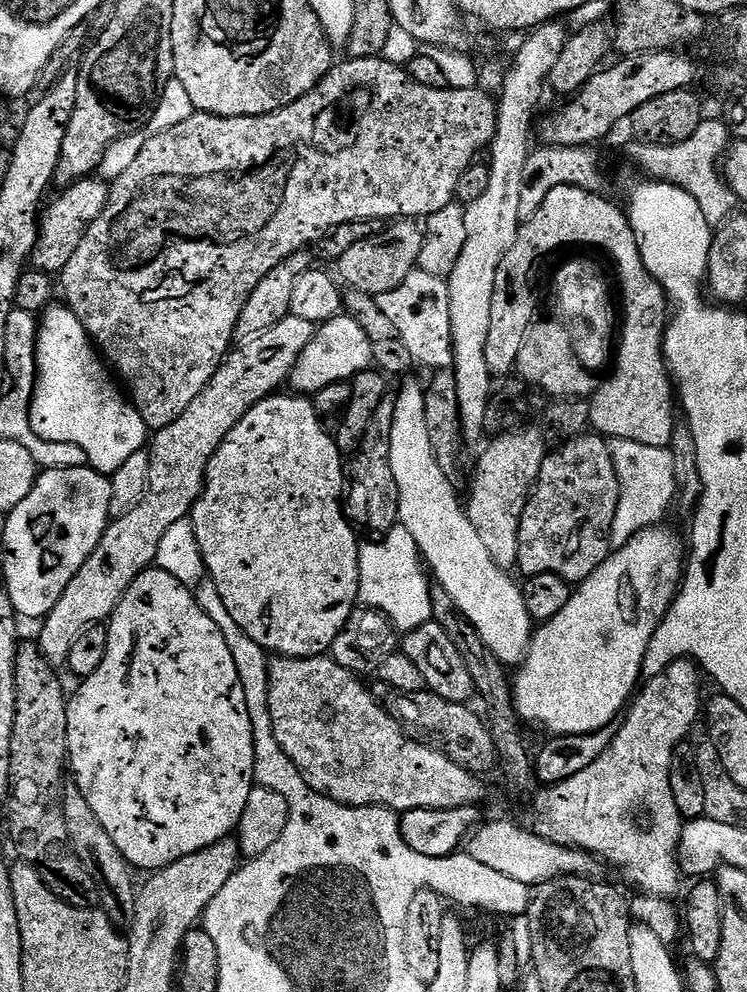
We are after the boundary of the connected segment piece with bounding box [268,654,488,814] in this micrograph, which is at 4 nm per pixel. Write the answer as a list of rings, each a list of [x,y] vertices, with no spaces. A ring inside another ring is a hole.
[[[331,655],[311,656],[310,658],[276,656],[268,666],[268,705],[270,706],[270,722],[274,726],[274,738],[278,738],[286,758],[290,758],[290,762],[294,762],[294,766],[298,766],[298,774],[302,774],[302,778],[306,778],[306,782],[315,792],[334,802],[345,804],[351,808],[389,808],[392,812],[403,814],[410,810],[471,808],[483,805],[483,800],[488,796],[488,788],[480,781],[483,779],[477,773],[467,772],[465,768],[458,766],[450,758],[446,758],[446,754],[438,754],[430,746],[422,746],[410,739],[409,736],[405,736],[399,722],[376,701],[369,685],[356,673],[338,666],[338,662],[334,662]]]

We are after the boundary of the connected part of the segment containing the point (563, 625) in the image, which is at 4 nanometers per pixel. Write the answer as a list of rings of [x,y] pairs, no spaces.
[[[655,526],[646,528],[640,533],[630,538],[626,546],[613,551],[604,559],[604,564],[598,566],[598,570],[594,570],[594,574],[590,574],[590,578],[586,578],[571,593],[569,601],[554,618],[541,623],[539,627],[532,633],[532,641],[528,643],[528,653],[524,655],[522,663],[519,665],[520,673],[514,676],[512,685],[513,702],[516,706],[516,713],[519,719],[525,725],[537,724],[540,728],[545,728],[548,734],[552,736],[581,736],[582,734],[590,734],[597,732],[600,728],[609,727],[613,723],[612,719],[616,715],[619,717],[621,713],[629,707],[630,701],[633,699],[634,693],[637,691],[638,685],[642,680],[644,671],[644,659],[646,658],[646,646],[650,646],[650,638],[654,638],[654,630],[658,630],[658,626],[662,623],[664,615],[668,613],[669,606],[676,599],[676,593],[682,587],[684,579],[684,569],[686,567],[686,544],[680,541],[680,536],[672,528],[664,528],[665,526]]]

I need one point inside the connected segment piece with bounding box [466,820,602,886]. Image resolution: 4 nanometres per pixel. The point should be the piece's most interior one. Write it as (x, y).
(520, 854)

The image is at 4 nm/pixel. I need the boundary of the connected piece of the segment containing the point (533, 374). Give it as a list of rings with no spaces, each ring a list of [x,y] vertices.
[[[552,320],[546,321],[545,324],[540,323],[532,323],[528,327],[528,333],[522,338],[514,369],[515,375],[520,375],[526,383],[541,388],[546,395],[552,396],[548,398],[555,398],[557,401],[591,398],[598,387],[597,377],[582,366],[572,344],[571,331],[563,323],[555,324]]]

